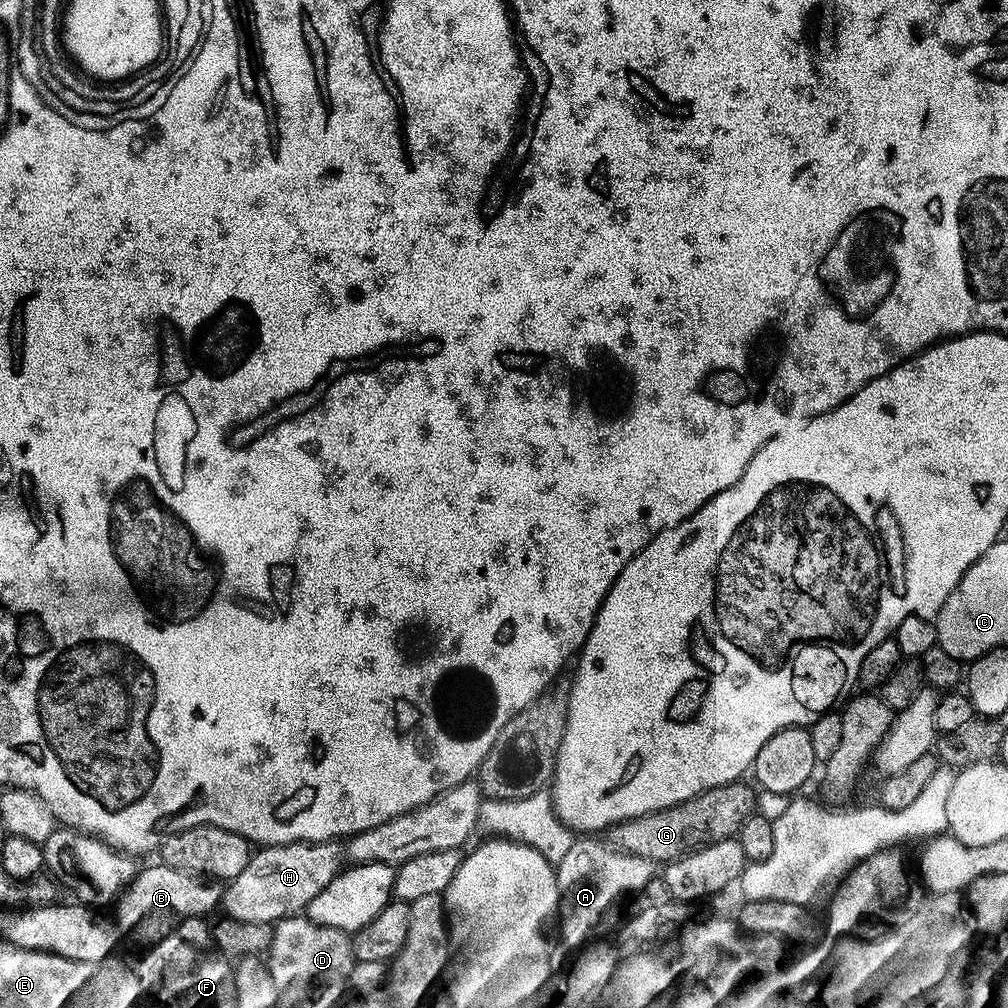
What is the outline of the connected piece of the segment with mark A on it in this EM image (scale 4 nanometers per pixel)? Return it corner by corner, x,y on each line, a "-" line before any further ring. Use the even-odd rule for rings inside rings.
576,838
573,839
570,850
562,857
562,862
555,865
556,881
560,887
560,910
558,913
558,928
560,924
560,936
568,948
583,949
593,939
591,937
599,930
600,924
608,920
608,915
616,908
616,903
623,896
632,896
640,892
652,880
653,861
635,856
629,852
622,852
611,843
603,844
600,838

